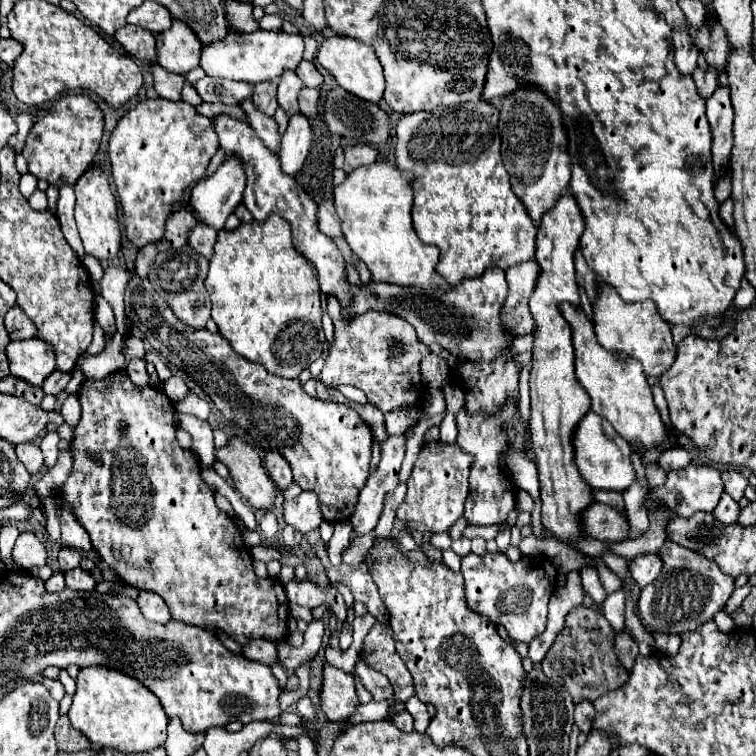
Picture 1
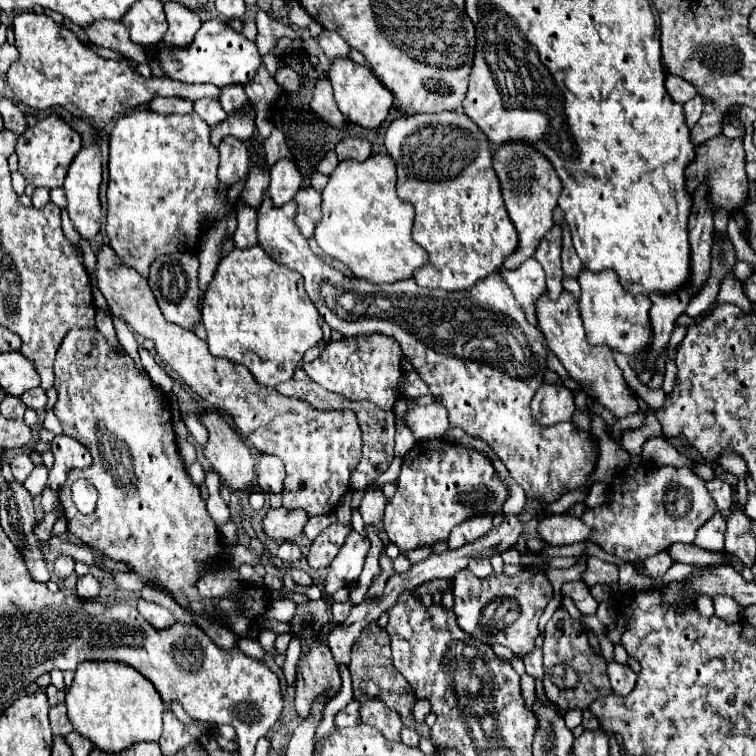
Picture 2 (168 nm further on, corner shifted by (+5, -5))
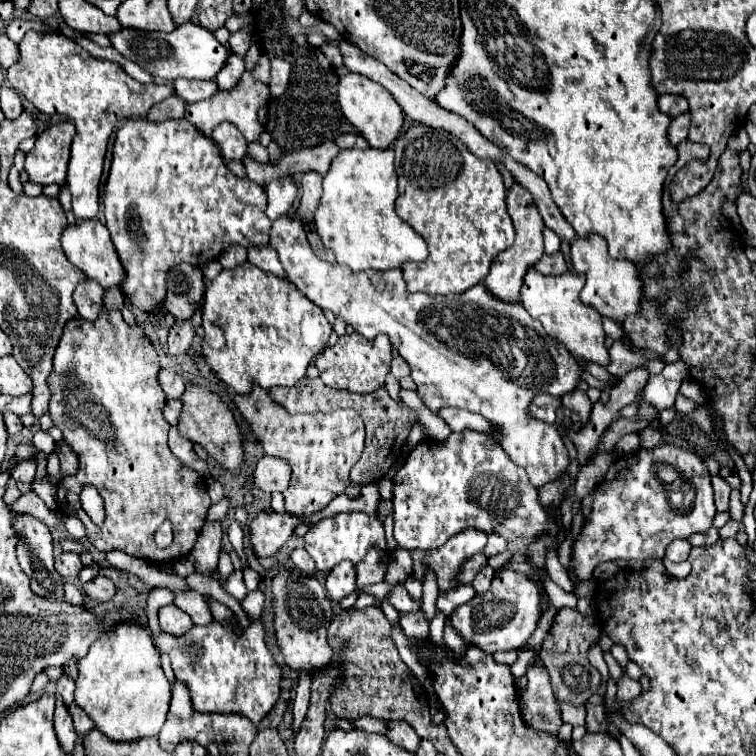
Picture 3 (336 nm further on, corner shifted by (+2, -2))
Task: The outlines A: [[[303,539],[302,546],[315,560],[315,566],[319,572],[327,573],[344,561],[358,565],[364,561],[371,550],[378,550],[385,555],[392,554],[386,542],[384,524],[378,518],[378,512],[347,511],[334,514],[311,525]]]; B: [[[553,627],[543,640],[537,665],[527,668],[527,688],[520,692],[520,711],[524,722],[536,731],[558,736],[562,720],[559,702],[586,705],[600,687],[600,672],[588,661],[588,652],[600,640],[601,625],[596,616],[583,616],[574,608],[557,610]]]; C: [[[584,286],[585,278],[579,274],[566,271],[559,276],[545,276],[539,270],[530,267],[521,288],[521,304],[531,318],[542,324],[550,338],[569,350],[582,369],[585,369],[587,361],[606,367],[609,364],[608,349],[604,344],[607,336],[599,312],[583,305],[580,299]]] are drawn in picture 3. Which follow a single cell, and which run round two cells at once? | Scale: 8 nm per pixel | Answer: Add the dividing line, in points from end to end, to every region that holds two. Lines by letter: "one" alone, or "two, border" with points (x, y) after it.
A: one
B: two, border (539, 663), (548, 673), (553, 696), (557, 701)
C: one

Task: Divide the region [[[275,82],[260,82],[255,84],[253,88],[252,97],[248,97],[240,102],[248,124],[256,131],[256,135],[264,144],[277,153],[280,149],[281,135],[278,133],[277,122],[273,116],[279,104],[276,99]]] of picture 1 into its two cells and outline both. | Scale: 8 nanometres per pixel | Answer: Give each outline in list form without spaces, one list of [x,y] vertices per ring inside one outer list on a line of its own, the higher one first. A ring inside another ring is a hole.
[[[260,82],[255,84],[253,88],[252,99],[254,105],[260,111],[263,111],[267,116],[273,117],[279,104],[276,99],[276,88],[278,88],[275,82]]]
[[[252,97],[242,100],[239,105],[248,118],[249,126],[256,131],[256,135],[264,141],[269,150],[277,153],[280,149],[281,135],[278,133],[277,122],[274,118],[257,109]]]

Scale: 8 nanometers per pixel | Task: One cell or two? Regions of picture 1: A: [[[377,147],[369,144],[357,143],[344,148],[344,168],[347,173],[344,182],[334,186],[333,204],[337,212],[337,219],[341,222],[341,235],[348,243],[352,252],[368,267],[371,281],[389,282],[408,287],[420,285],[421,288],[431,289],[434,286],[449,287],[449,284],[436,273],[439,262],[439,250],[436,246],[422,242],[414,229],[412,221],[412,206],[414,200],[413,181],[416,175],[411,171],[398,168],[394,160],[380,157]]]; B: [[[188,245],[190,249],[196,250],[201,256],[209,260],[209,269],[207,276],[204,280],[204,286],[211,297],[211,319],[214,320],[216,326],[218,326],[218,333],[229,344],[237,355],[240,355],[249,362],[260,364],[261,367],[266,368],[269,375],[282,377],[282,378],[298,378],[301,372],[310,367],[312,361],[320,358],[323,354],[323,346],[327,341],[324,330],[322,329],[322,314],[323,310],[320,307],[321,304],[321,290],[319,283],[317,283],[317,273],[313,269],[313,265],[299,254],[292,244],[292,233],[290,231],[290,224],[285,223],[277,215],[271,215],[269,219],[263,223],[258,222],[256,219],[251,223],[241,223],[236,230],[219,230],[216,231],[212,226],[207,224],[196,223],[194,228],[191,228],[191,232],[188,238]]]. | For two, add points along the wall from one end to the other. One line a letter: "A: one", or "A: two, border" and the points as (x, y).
A: two, border (380, 157), (372, 163), (353, 167), (346, 172)
B: two, border (217, 231), (213, 254), (209, 260)

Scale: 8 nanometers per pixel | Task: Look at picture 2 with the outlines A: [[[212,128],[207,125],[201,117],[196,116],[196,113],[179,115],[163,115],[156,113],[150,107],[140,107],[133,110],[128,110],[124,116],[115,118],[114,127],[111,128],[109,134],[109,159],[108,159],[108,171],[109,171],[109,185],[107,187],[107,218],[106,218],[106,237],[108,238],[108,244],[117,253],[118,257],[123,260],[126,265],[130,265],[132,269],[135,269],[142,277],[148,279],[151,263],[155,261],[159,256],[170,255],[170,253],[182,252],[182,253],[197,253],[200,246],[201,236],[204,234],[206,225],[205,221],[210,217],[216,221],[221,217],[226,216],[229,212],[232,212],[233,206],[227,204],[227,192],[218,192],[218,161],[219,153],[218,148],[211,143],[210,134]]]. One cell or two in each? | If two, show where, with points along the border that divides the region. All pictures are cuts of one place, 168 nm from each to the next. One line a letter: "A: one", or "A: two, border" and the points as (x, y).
A: one

